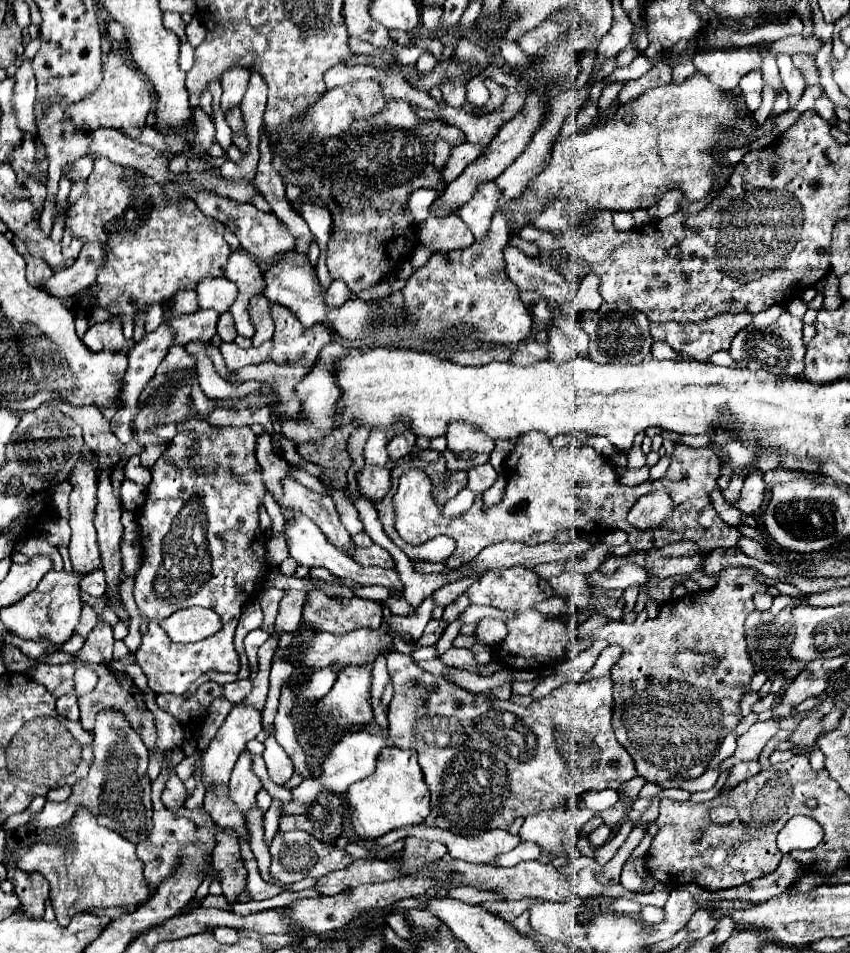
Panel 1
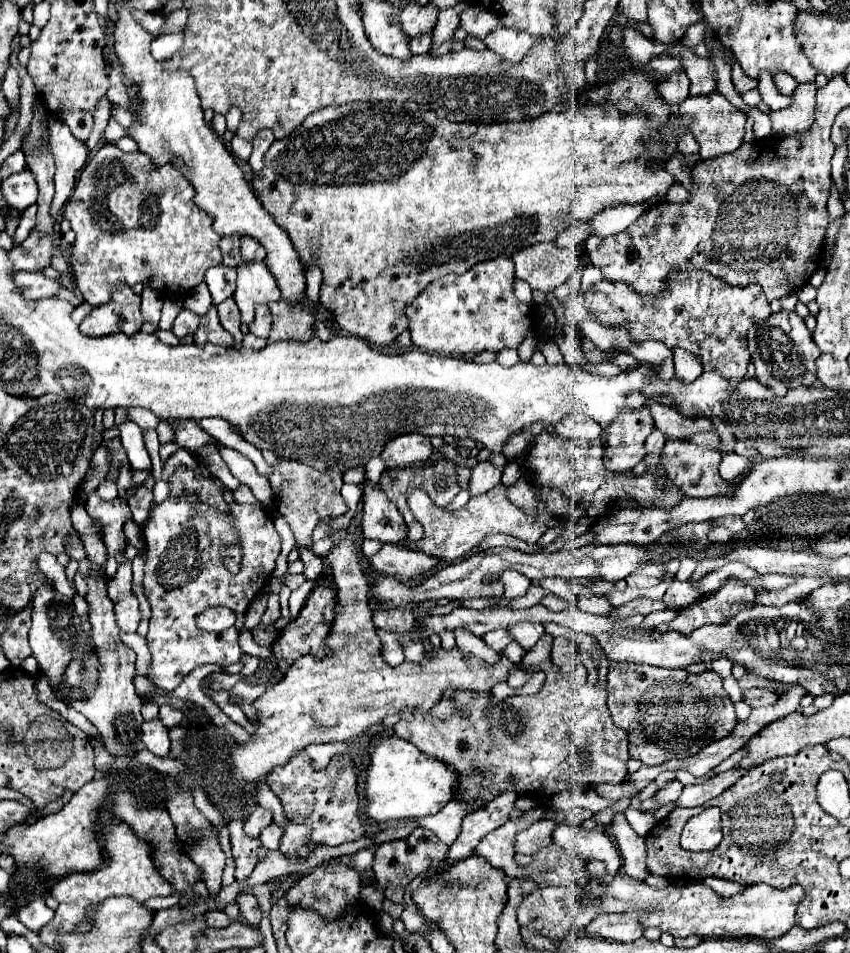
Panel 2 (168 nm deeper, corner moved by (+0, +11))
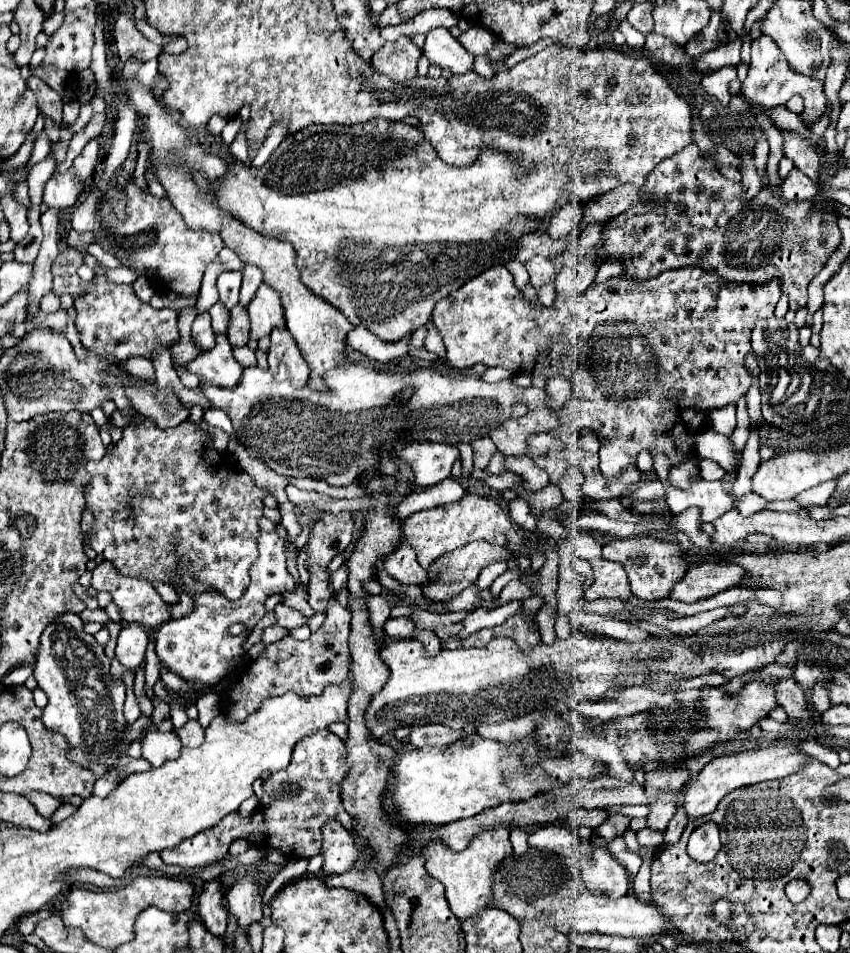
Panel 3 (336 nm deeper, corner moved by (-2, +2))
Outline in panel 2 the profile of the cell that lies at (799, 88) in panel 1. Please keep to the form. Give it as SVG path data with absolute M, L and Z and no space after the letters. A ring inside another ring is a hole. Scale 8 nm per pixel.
M797 84L797 88L791 94L791 106L769 112L775 136L801 132L813 124L815 92L817 92L815 84Z

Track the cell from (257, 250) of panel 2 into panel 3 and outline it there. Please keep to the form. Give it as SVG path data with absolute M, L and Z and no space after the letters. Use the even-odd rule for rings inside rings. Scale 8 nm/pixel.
M245 265L243 273L243 283L241 283L241 295L239 295L239 305L247 307L249 301L253 299L253 293L261 285L261 271L253 265Z

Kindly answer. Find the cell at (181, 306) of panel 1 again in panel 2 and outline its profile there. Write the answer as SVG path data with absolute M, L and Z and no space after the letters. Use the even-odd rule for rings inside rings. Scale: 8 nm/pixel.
M201 282L195 290L191 290L183 304L185 304L187 310L197 312L199 316L203 316L209 310L209 306L211 306L211 294L207 292L207 284Z

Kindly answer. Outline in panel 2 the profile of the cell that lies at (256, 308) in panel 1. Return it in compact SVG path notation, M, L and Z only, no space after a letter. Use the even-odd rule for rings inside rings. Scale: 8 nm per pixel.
M255 308L255 320L249 324L249 330L259 338L267 338L271 330L271 312Z

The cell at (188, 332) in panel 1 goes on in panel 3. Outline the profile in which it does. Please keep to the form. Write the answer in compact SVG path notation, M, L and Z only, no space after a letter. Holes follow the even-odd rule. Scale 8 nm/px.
M217 335L217 345L209 351L203 351L197 359L187 363L185 369L205 377L217 387L233 389L233 385L237 385L237 381L241 379L243 367L235 361L229 339L223 335Z

